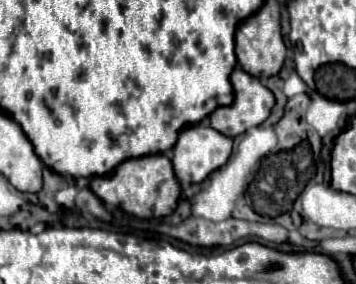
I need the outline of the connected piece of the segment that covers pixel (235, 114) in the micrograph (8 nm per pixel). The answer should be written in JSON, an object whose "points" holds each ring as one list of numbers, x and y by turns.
{"points":[[239,66,231,72,231,84,235,90,235,102,217,108,209,116,209,126,229,138,235,138,245,130,259,126,269,116,275,98,257,78,245,74]]}

